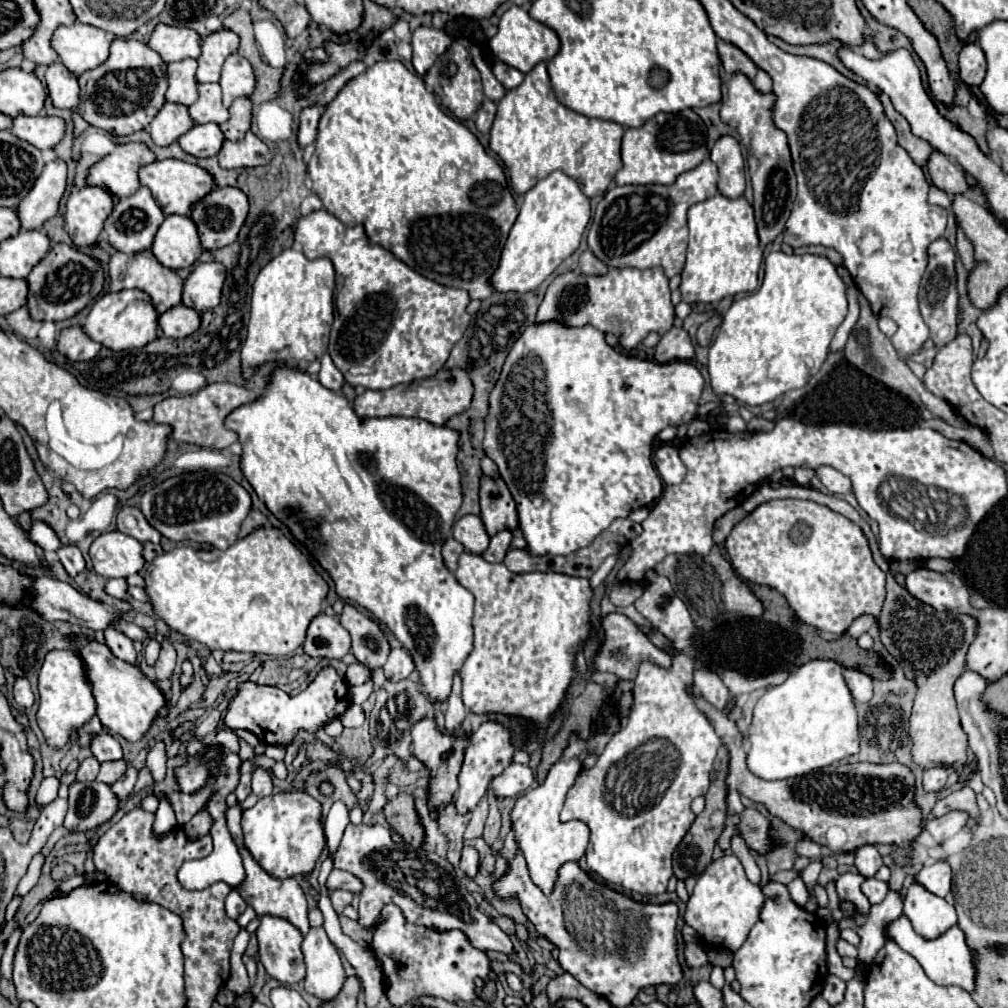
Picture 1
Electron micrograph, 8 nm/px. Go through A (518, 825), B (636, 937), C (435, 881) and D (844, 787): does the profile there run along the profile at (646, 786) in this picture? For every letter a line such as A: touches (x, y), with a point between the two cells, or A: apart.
A: touches (575, 819)
B: touches (599, 879)
C: apart
D: touches (707, 718)

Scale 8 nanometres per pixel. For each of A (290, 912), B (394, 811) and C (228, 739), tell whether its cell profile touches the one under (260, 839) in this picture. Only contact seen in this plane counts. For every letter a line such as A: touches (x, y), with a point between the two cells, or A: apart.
A: touches (265, 870)
B: apart
C: apart

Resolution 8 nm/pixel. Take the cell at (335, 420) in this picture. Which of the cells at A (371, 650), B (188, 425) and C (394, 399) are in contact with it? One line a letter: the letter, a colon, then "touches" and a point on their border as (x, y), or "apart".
A: touches (352, 603)
B: touches (231, 412)
C: touches (395, 415)

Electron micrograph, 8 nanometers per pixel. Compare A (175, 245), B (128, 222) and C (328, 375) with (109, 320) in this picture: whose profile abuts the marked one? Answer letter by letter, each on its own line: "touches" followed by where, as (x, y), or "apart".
A: apart
B: apart
C: apart

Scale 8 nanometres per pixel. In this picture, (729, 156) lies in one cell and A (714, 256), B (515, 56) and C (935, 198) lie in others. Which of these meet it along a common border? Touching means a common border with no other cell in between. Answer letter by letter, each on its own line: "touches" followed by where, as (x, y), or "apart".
A: touches (729, 197)
B: apart
C: apart

